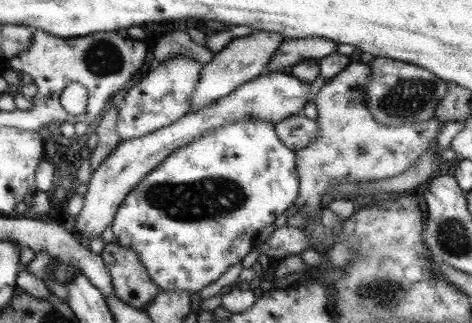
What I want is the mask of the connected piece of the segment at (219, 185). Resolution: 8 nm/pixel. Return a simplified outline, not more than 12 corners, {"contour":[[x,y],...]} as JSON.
{"contour":[[269,120],[170,152],[111,229],[162,292],[200,293],[294,205]]}

